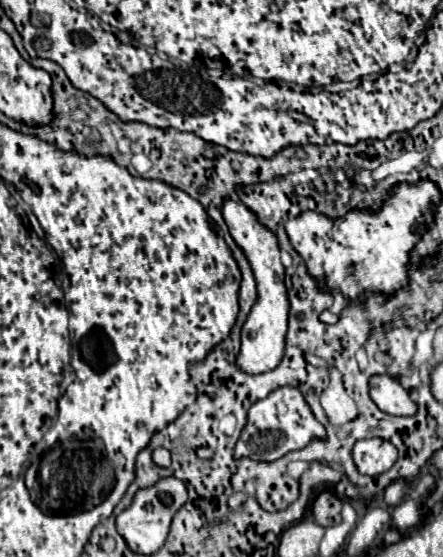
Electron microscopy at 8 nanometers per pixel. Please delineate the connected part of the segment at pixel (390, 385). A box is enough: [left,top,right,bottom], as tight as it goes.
[370,375,416,415]

